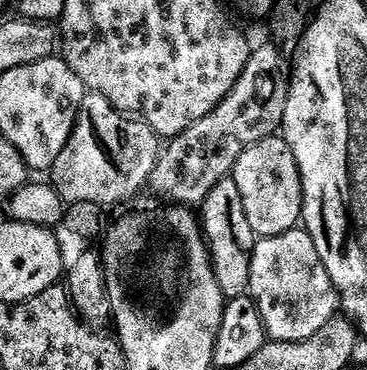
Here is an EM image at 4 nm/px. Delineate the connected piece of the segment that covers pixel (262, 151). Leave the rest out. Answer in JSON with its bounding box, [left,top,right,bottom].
[232,137,302,237]

